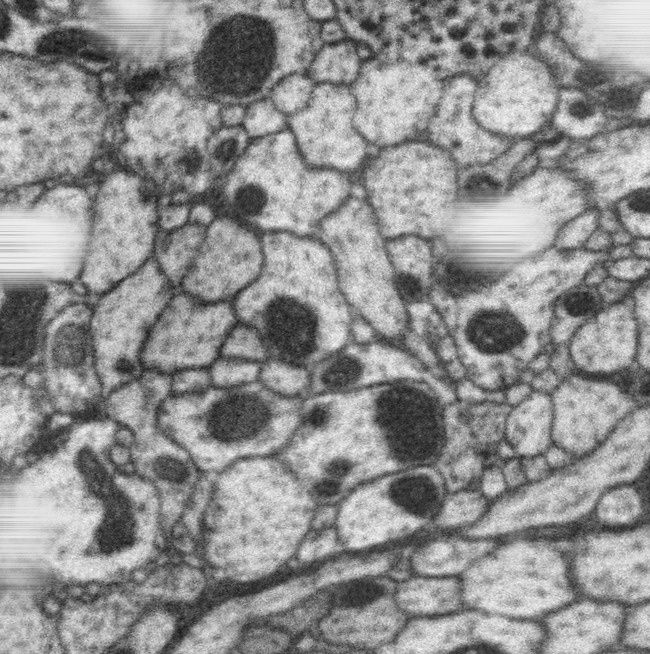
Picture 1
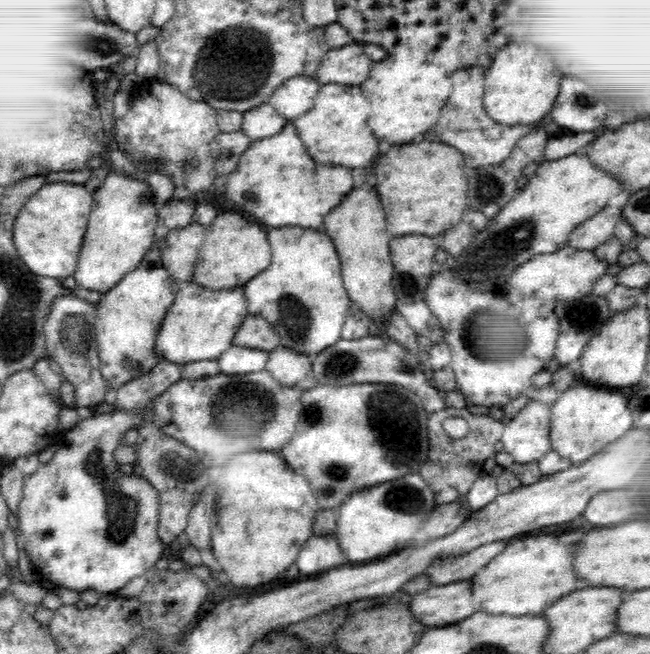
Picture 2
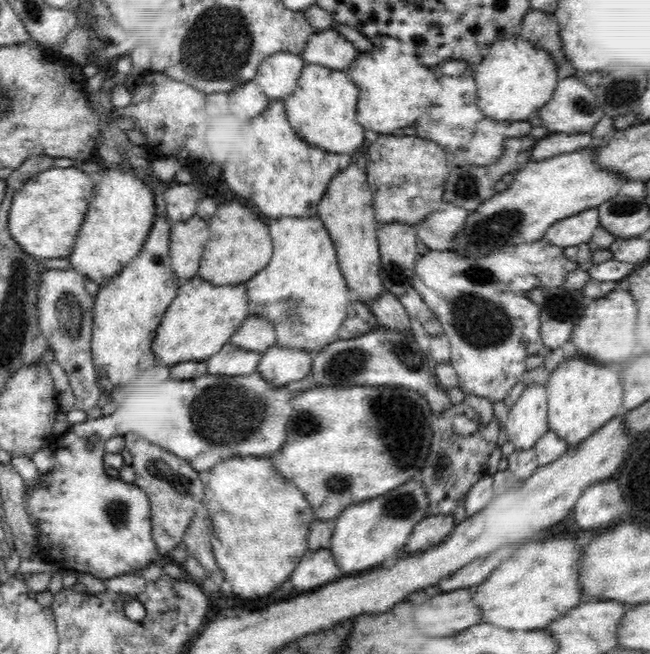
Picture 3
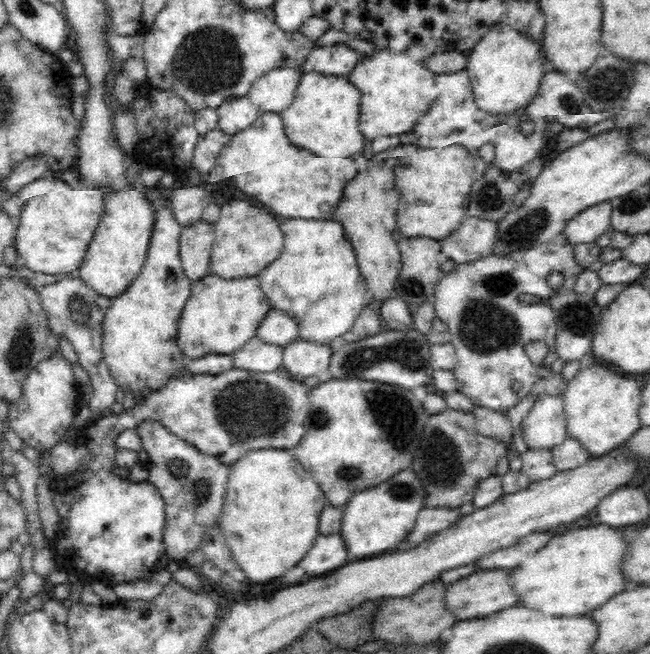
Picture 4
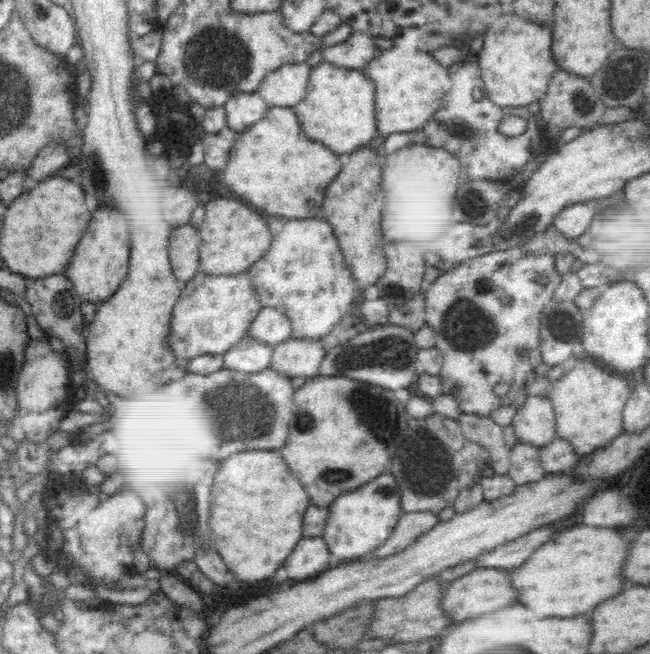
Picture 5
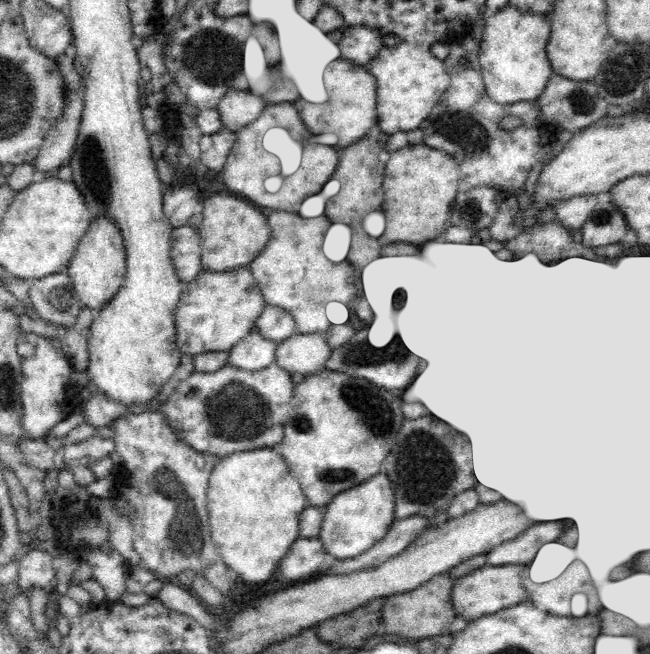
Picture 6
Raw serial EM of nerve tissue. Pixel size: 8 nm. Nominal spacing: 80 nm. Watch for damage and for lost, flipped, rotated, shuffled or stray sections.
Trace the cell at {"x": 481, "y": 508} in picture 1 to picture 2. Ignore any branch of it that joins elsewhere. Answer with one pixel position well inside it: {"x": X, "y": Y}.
{"x": 444, "y": 519}

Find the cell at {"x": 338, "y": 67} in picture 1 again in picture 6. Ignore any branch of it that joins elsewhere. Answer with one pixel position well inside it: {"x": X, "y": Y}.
{"x": 360, "y": 44}

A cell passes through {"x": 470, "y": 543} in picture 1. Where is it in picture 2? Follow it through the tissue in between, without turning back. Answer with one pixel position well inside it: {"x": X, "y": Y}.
{"x": 443, "y": 571}

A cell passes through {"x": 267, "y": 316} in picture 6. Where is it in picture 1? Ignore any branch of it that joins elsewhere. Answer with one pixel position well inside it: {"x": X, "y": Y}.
{"x": 244, "y": 343}

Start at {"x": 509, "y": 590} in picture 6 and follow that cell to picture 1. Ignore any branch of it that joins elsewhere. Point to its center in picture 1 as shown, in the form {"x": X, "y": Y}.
{"x": 427, "y": 597}

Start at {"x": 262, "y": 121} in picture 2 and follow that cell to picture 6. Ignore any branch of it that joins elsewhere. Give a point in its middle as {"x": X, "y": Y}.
{"x": 238, "y": 109}

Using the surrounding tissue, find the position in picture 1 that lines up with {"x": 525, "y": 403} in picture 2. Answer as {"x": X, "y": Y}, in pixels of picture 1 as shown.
{"x": 526, "y": 391}

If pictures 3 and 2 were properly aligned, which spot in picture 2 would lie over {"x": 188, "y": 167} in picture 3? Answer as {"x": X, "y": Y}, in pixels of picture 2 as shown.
{"x": 188, "y": 179}

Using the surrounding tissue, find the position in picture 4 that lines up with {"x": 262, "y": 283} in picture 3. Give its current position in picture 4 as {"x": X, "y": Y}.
{"x": 274, "y": 281}

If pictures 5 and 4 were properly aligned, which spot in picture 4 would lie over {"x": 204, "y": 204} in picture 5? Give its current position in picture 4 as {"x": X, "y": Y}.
{"x": 217, "y": 202}

